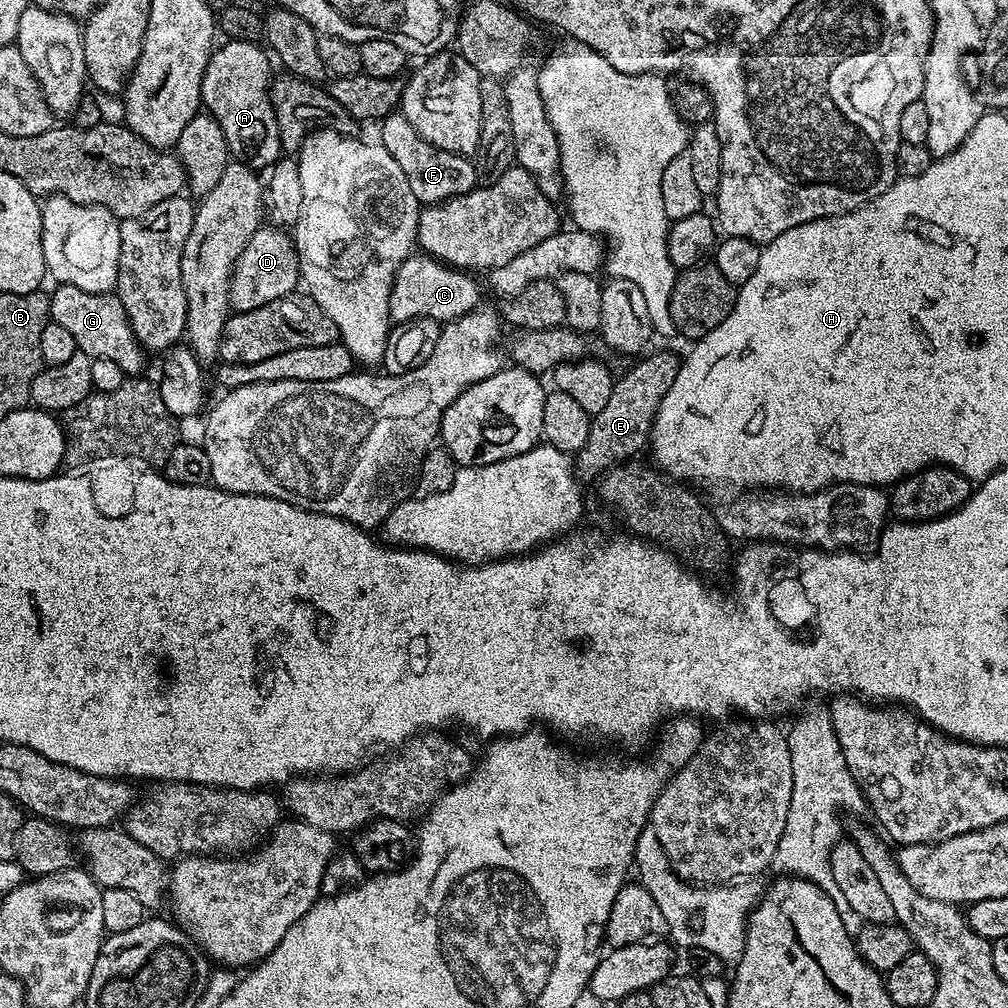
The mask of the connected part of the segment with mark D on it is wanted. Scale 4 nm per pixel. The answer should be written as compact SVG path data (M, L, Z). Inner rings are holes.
M262 226L246 242L246 250L232 267L228 306L232 312L254 310L258 306L266 306L266 302L274 302L280 296L290 296L297 291L301 283L300 261L296 258L296 245L293 237L288 236L283 227ZM297 284L297 288L296 288Z

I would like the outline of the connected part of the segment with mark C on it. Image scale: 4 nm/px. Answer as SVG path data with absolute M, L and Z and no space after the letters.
M413 254L403 260L390 290L388 315L396 324L414 318L447 322L473 312L481 303L480 292L467 271L451 267L424 254Z

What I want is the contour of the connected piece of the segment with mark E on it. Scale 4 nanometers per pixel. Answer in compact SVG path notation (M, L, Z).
M656 352L638 361L621 380L619 377L613 383L610 402L592 417L590 438L586 438L586 446L574 456L574 471L581 481L595 481L612 465L639 457L643 448L645 451L656 411L666 390L670 390L670 382L674 382L678 374L680 362L681 357L672 352Z

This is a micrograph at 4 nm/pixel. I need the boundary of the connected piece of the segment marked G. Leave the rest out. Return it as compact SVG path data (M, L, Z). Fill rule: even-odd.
M62 284L53 287L48 302L48 315L51 323L62 326L74 337L77 349L91 356L93 360L115 362L124 372L125 377L136 378L144 368L146 353L141 348L138 338L134 338L134 330L130 330L130 322L122 302L114 294L90 294L86 290L78 290L78 286Z

